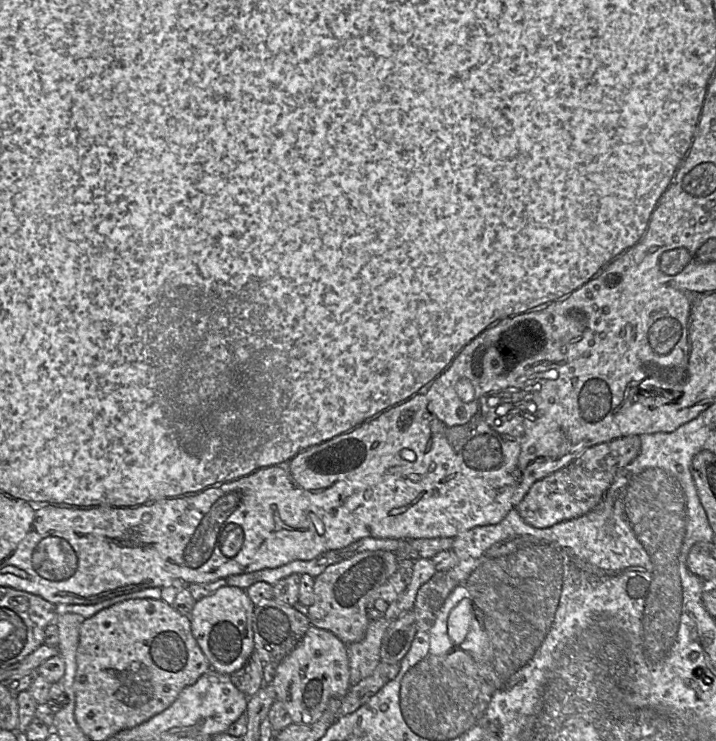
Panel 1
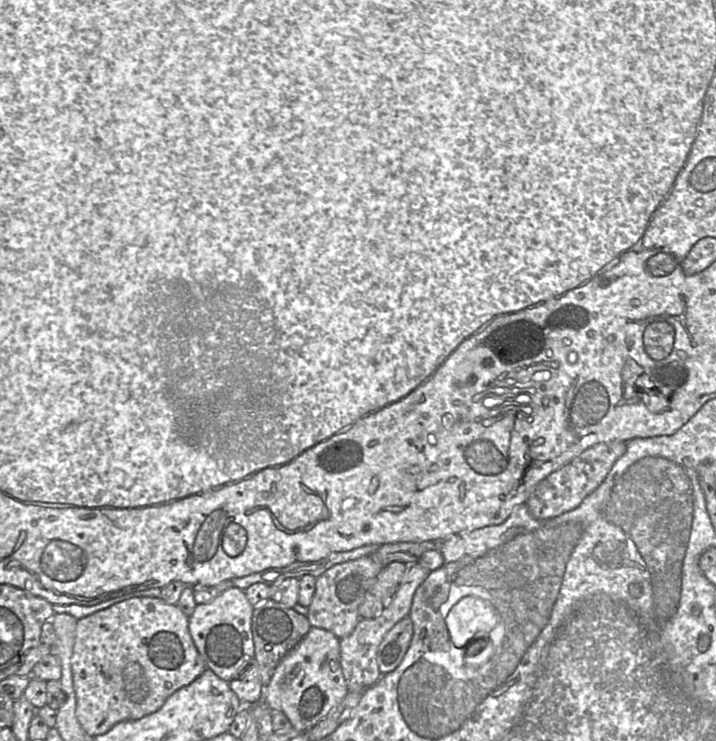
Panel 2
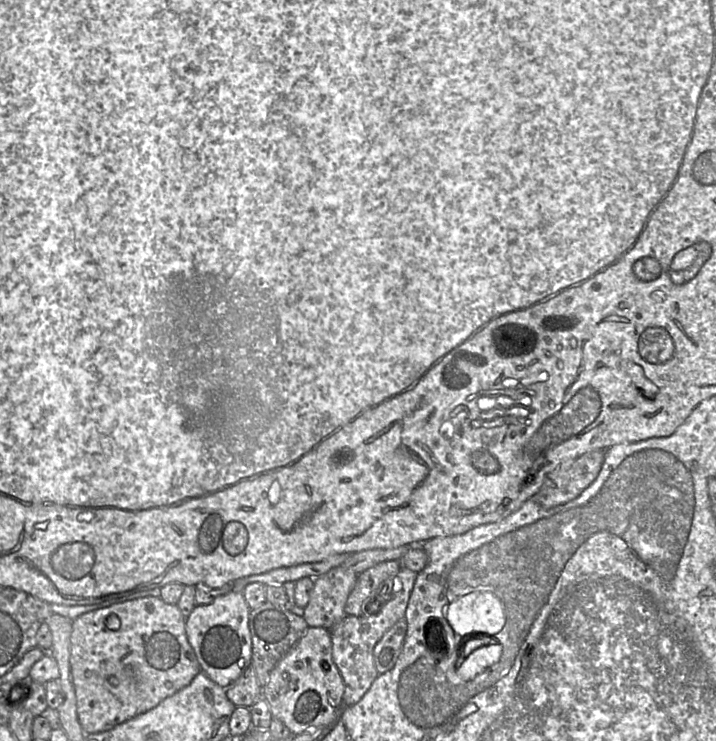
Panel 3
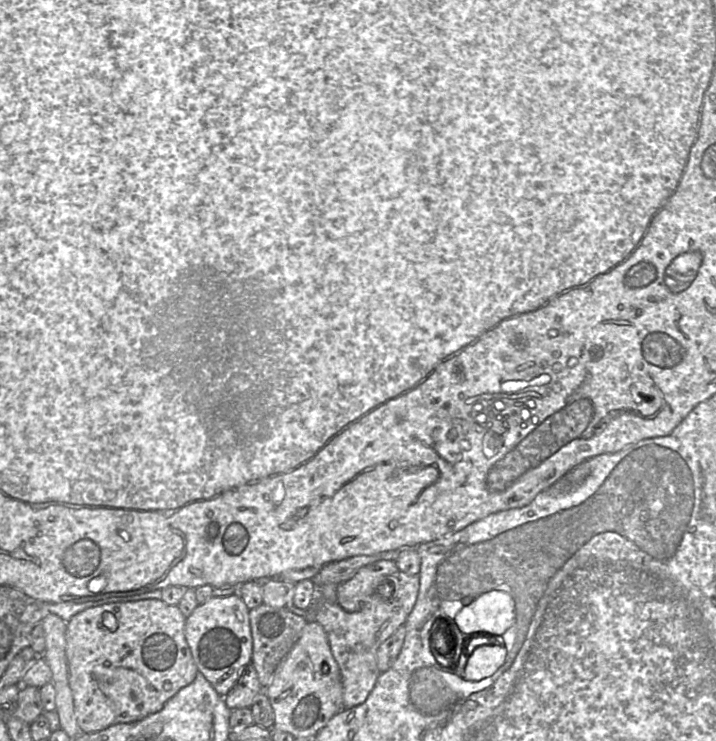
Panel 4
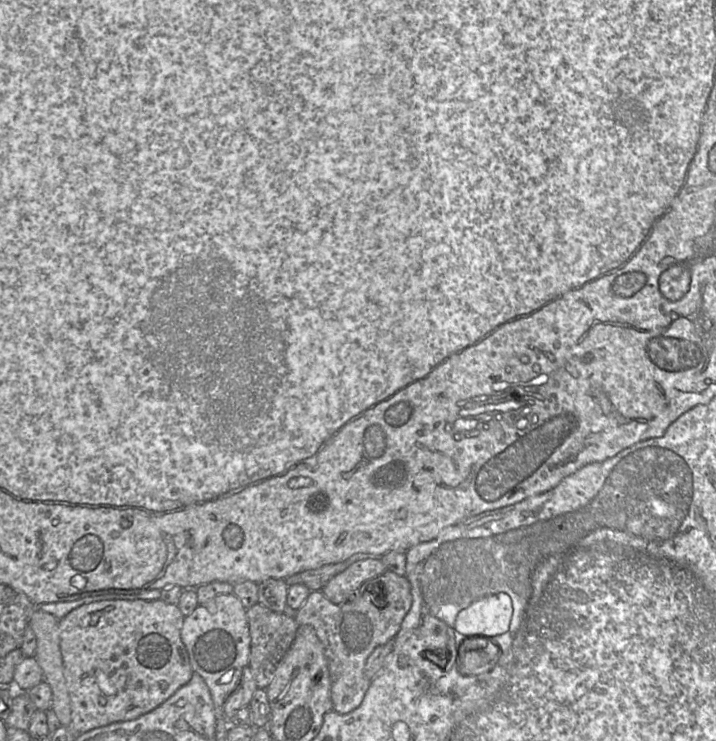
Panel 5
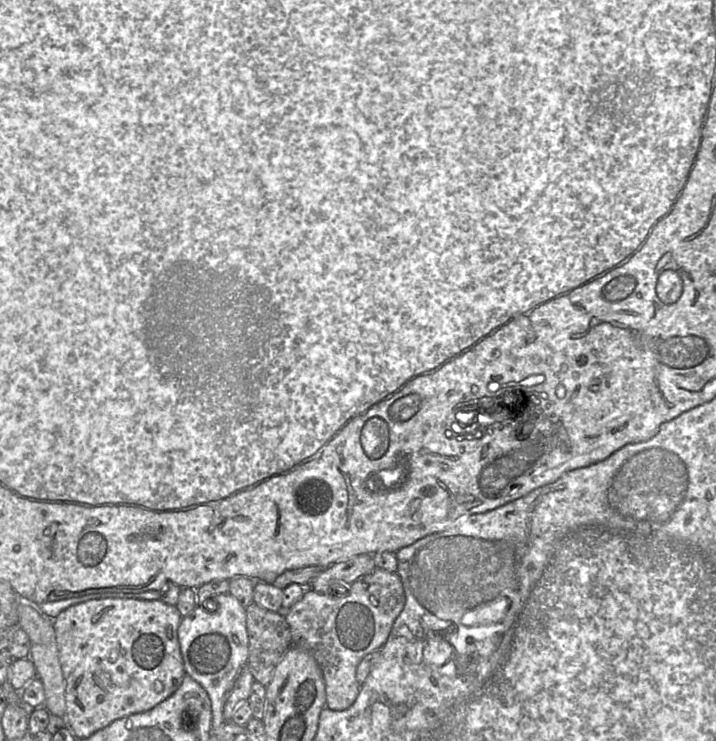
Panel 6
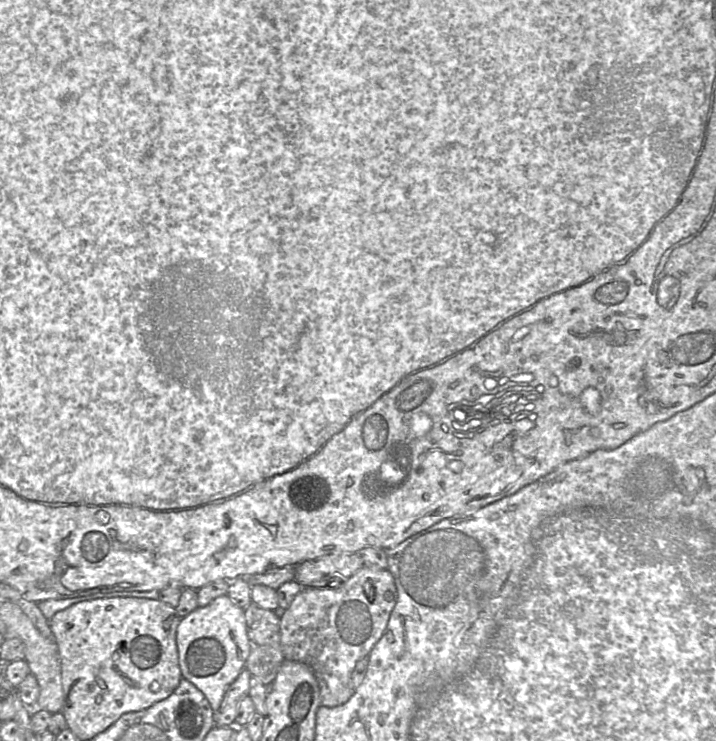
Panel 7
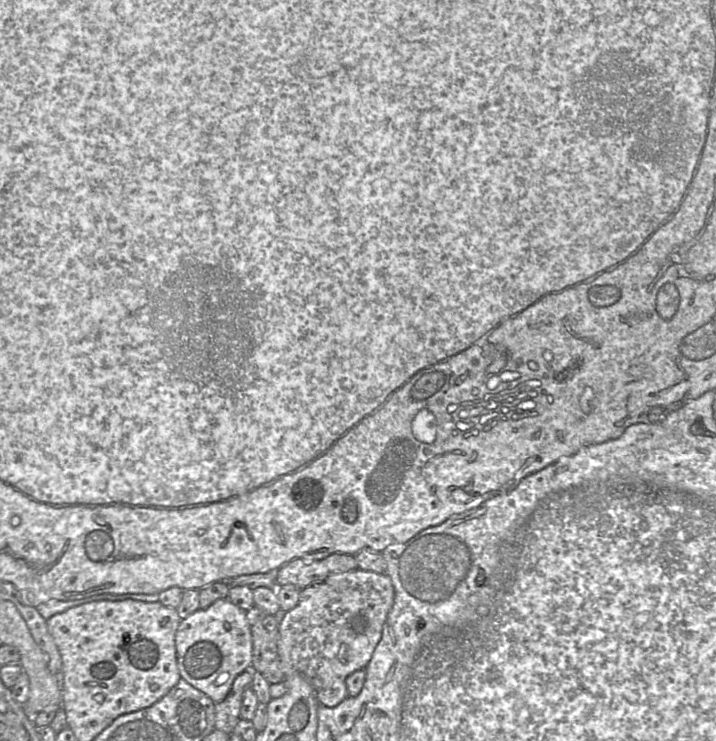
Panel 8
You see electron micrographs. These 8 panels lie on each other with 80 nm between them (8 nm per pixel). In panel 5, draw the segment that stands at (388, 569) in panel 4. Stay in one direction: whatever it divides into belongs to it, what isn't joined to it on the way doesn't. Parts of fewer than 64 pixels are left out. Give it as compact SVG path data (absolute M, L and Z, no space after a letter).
M380 557L363 558L330 579L321 591L332 603L343 604L352 600L365 584L386 571Z

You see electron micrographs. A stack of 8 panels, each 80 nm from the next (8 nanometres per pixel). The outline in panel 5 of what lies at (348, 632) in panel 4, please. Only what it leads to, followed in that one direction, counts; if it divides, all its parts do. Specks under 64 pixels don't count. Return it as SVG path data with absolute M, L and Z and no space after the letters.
M387 570L374 581L365 584L354 598L343 604L332 603L321 590L311 591L304 605L293 613L296 622L313 627L324 647L331 679L331 700L333 710L346 714L357 708L363 701L371 680L364 675L364 667L373 650L394 639L401 623L412 604L411 585L406 576Z

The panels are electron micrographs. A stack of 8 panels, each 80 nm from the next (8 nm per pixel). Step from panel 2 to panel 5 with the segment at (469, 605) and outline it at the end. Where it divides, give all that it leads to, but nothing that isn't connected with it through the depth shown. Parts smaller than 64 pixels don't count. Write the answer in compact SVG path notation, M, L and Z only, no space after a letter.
M506 593L491 595L459 612L454 627L465 636L493 637L509 630L512 600Z

